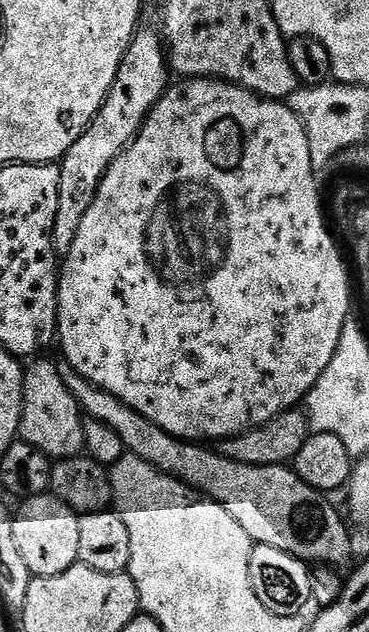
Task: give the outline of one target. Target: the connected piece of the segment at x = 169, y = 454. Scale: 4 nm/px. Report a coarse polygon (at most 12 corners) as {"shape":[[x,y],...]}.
{"shape":[[60,364],[130,456],[225,507],[255,545],[343,567],[351,533],[286,465],[182,441]]}

